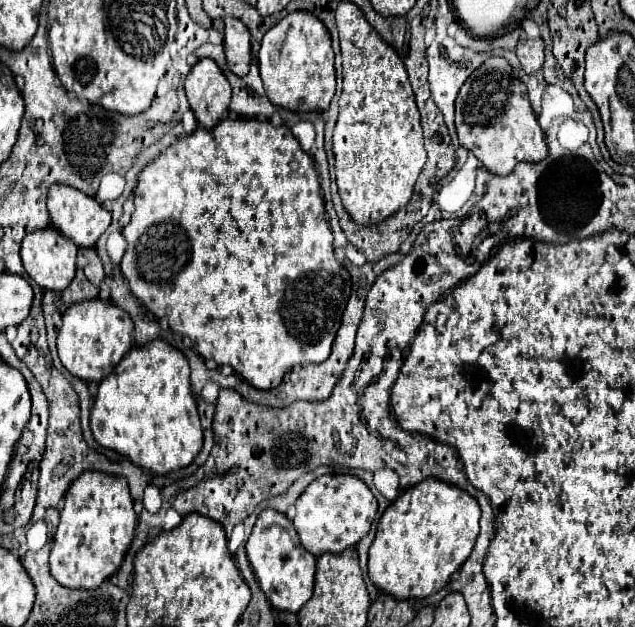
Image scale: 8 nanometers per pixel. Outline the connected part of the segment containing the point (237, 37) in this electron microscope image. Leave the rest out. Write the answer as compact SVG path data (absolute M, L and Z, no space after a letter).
M229 16L225 18L225 56L227 56L227 66L237 74L237 76L247 76L249 66L251 66L251 36L247 26Z

